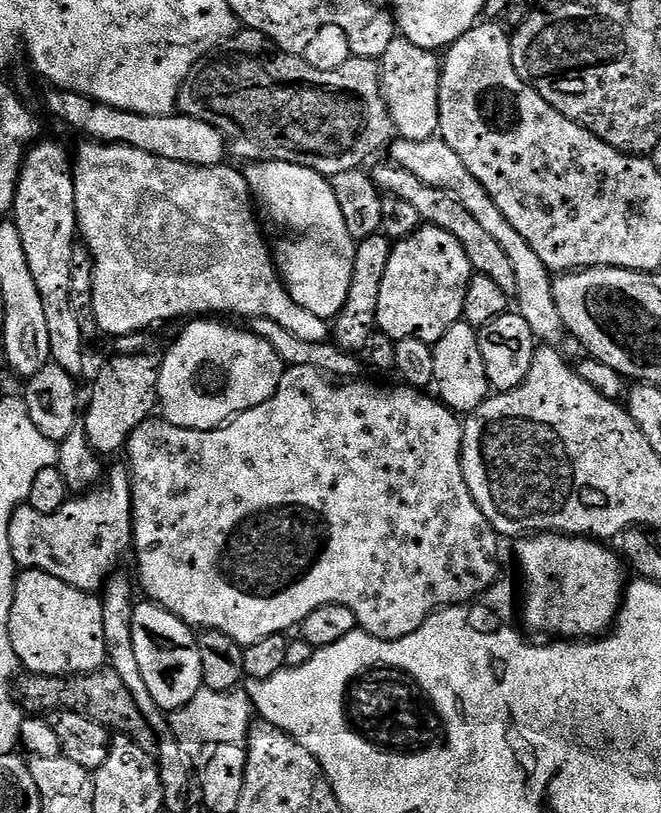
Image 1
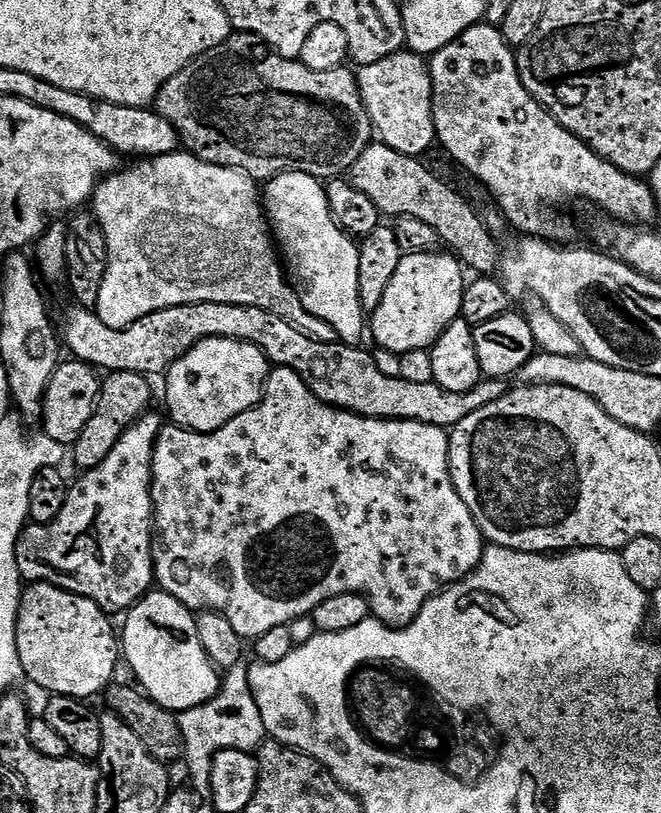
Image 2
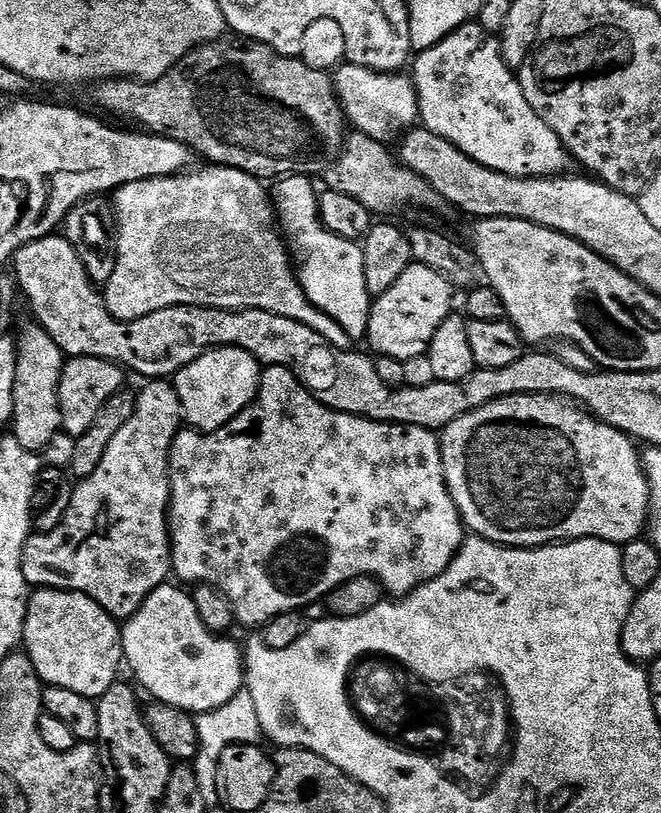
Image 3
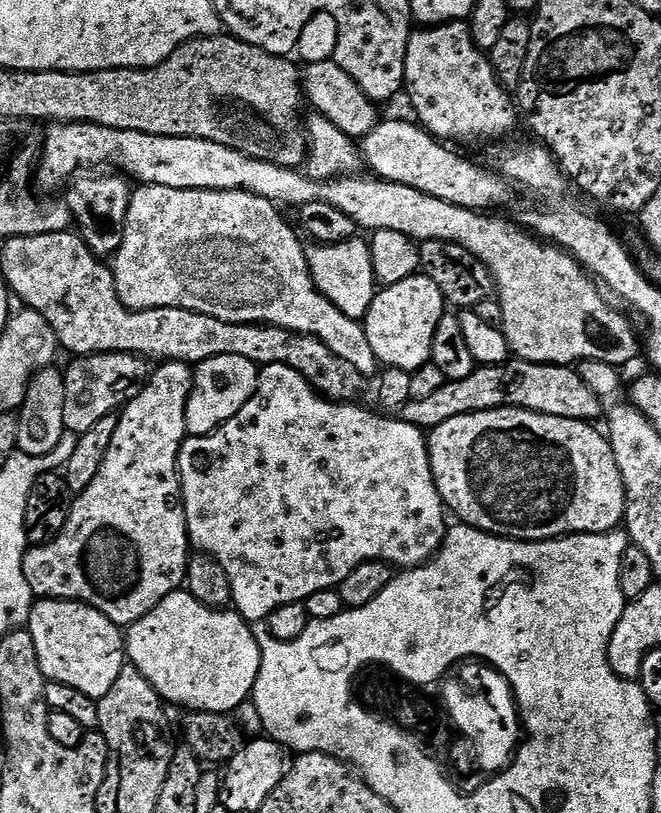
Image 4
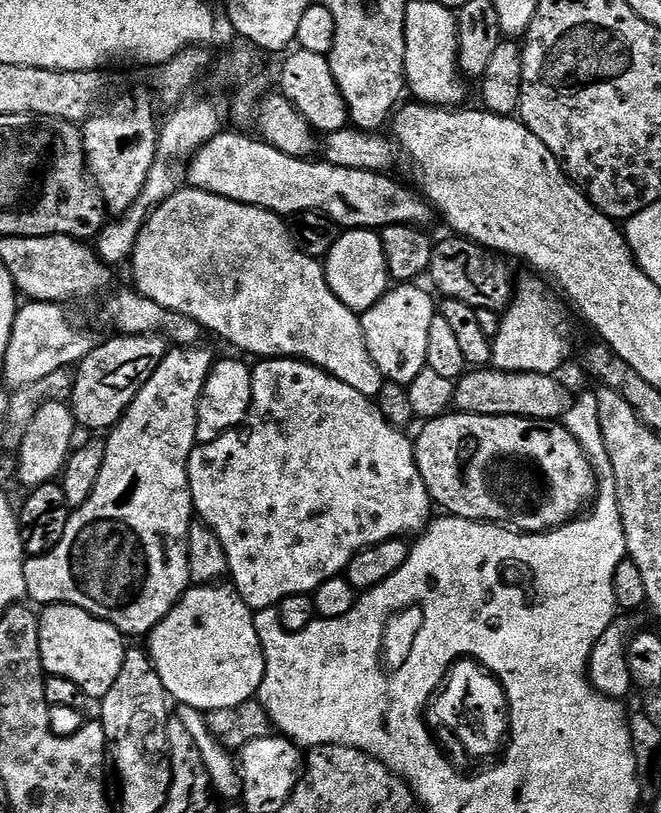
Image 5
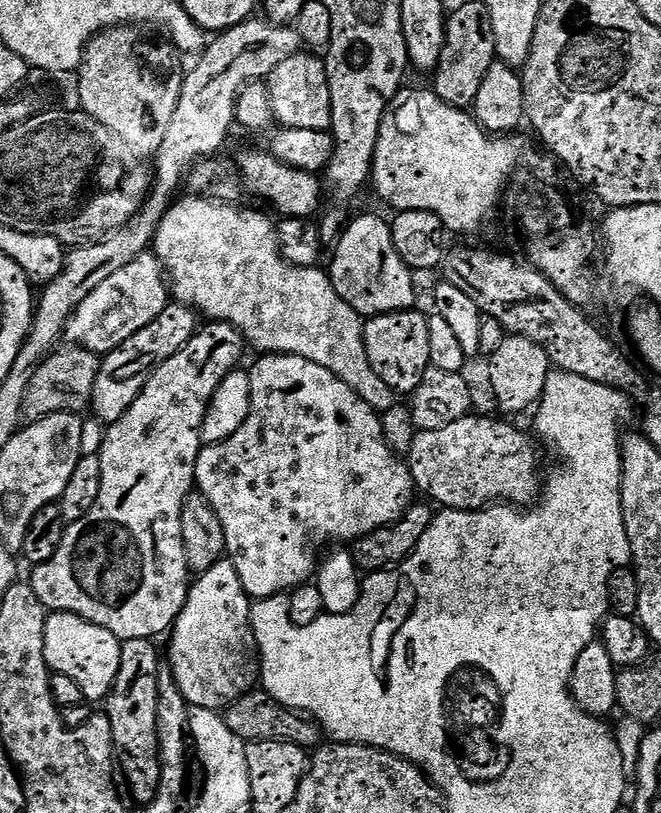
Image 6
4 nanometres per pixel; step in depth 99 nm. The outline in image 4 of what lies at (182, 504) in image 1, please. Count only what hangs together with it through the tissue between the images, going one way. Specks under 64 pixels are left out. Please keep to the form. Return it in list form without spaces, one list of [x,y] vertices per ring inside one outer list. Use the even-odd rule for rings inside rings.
[[[265,364],[260,368],[255,394],[250,402],[246,402],[246,406],[242,406],[242,410],[238,410],[234,418],[230,418],[230,422],[226,422],[217,432],[211,432],[208,436],[188,436],[180,448],[180,493],[186,510],[189,545],[197,553],[213,556],[218,566],[226,570],[230,578],[235,611],[245,620],[264,622],[271,612],[278,610],[278,606],[301,603],[327,588],[339,589],[340,583],[349,576],[350,570],[371,560],[382,560],[397,569],[407,570],[425,564],[440,551],[446,531],[446,509],[444,499],[438,494],[434,474],[430,470],[425,433],[405,420],[381,414],[379,411],[367,412],[358,405],[356,402],[326,400],[309,380],[298,374],[298,370],[290,370],[290,366],[281,364]]]

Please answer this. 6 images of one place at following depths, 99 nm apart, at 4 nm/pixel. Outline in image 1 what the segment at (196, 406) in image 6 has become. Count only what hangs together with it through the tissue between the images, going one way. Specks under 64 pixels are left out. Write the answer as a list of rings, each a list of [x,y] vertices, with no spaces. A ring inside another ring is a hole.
[[[109,467],[106,482],[92,489],[83,498],[69,498],[54,514],[38,514],[38,510],[21,506],[10,518],[10,550],[17,569],[42,570],[54,574],[62,582],[83,592],[99,593],[108,577],[117,571],[120,559],[132,548],[132,478],[127,467]]]

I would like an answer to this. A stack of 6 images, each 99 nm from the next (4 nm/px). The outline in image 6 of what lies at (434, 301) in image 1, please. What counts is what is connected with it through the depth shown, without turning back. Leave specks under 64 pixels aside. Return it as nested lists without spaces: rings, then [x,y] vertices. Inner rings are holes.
[[[416,311],[387,312],[371,317],[364,325],[366,358],[374,366],[374,374],[397,394],[415,392],[430,366],[428,316]]]

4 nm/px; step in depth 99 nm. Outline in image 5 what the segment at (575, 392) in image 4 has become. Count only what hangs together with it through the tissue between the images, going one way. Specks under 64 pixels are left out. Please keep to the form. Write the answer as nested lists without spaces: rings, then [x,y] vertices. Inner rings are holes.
[[[491,366],[486,368],[477,368],[475,370],[469,370],[460,377],[459,380],[455,381],[456,393],[452,399],[455,411],[465,412],[466,414],[474,414],[475,416],[521,416],[527,420],[555,420],[557,422],[563,421],[566,410],[574,403],[573,393],[568,393],[568,388],[563,384],[562,381],[556,380],[555,375],[547,376],[546,374],[534,374],[533,372],[500,372],[497,368]]]

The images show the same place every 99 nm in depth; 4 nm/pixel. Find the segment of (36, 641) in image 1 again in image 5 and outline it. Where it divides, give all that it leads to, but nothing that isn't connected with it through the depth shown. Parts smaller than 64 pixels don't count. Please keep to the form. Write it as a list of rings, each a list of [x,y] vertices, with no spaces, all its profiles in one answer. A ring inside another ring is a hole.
[[[50,604],[39,613],[40,653],[48,676],[69,679],[99,702],[122,674],[126,637],[110,622],[69,604]]]

